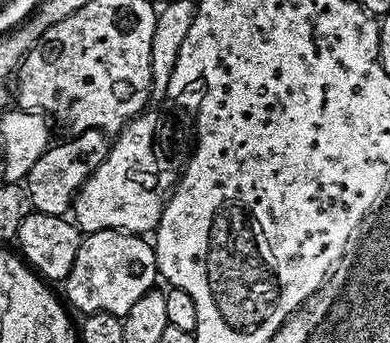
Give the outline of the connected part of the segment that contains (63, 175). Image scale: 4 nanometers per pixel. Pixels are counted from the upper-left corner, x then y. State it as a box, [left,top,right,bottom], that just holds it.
[25,129,109,216]

